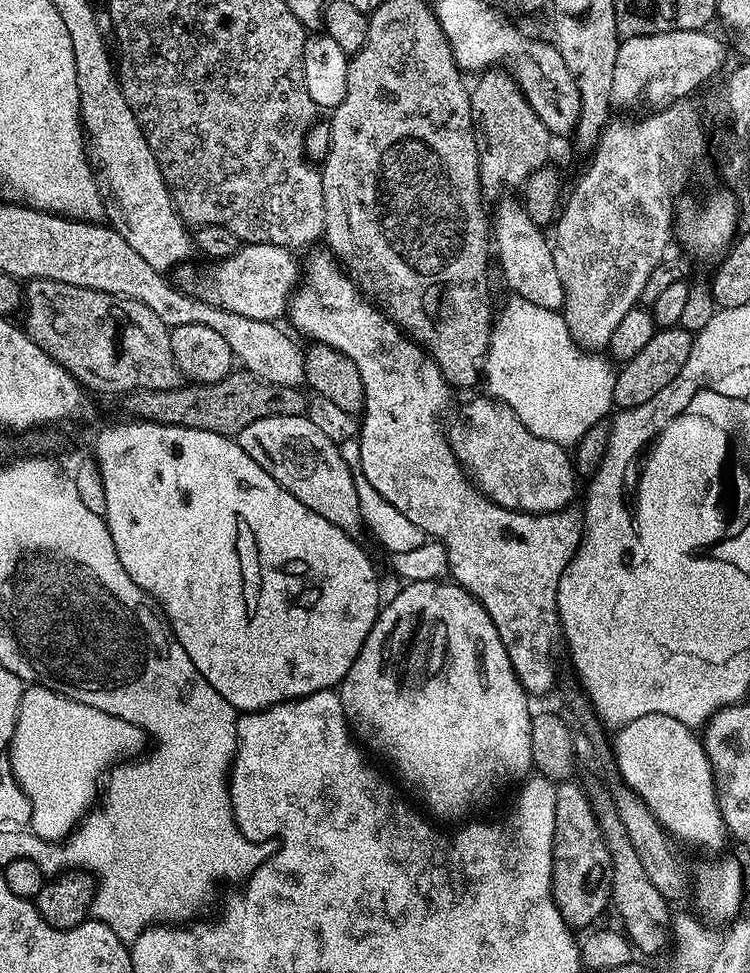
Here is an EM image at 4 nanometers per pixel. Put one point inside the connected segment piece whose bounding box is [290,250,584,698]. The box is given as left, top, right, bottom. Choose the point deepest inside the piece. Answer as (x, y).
(510, 562)

